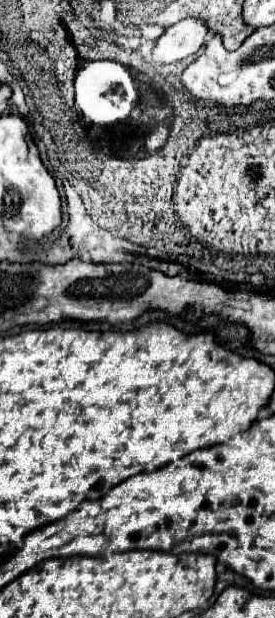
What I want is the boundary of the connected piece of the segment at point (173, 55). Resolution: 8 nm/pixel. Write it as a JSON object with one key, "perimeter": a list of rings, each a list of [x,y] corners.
{"perimeter":[[[183,19],[165,29],[153,47],[155,63],[175,63],[193,55],[205,43],[207,27],[201,19]]]}

